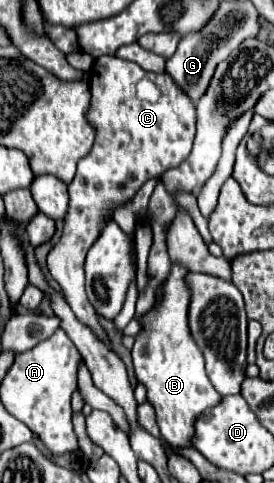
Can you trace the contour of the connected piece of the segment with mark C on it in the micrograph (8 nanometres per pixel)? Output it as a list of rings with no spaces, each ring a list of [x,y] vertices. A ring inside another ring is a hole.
[[[113,55],[95,59],[91,67],[89,87],[91,87],[91,107],[87,111],[87,121],[97,129],[95,133],[97,137],[89,155],[79,161],[75,179],[67,185],[69,209],[63,219],[63,235],[47,255],[47,269],[51,277],[59,283],[73,313],[107,343],[105,331],[99,325],[99,317],[85,295],[85,275],[83,275],[85,255],[89,247],[95,243],[95,239],[101,235],[103,227],[113,219],[113,211],[117,207],[127,205],[145,181],[149,181],[155,175],[161,175],[167,169],[177,167],[179,163],[183,163],[183,159],[187,159],[195,139],[195,105],[187,95],[183,95],[183,91],[173,83],[169,75],[143,71],[139,65],[117,59]]]

